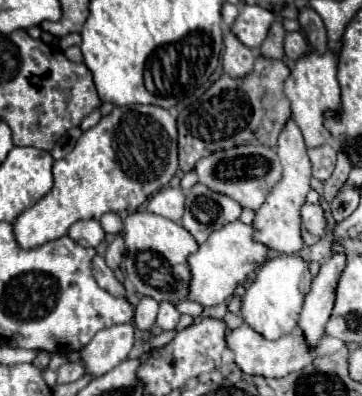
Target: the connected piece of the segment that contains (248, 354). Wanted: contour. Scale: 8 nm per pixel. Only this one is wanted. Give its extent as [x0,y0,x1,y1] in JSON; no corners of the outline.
[226,325,318,377]

